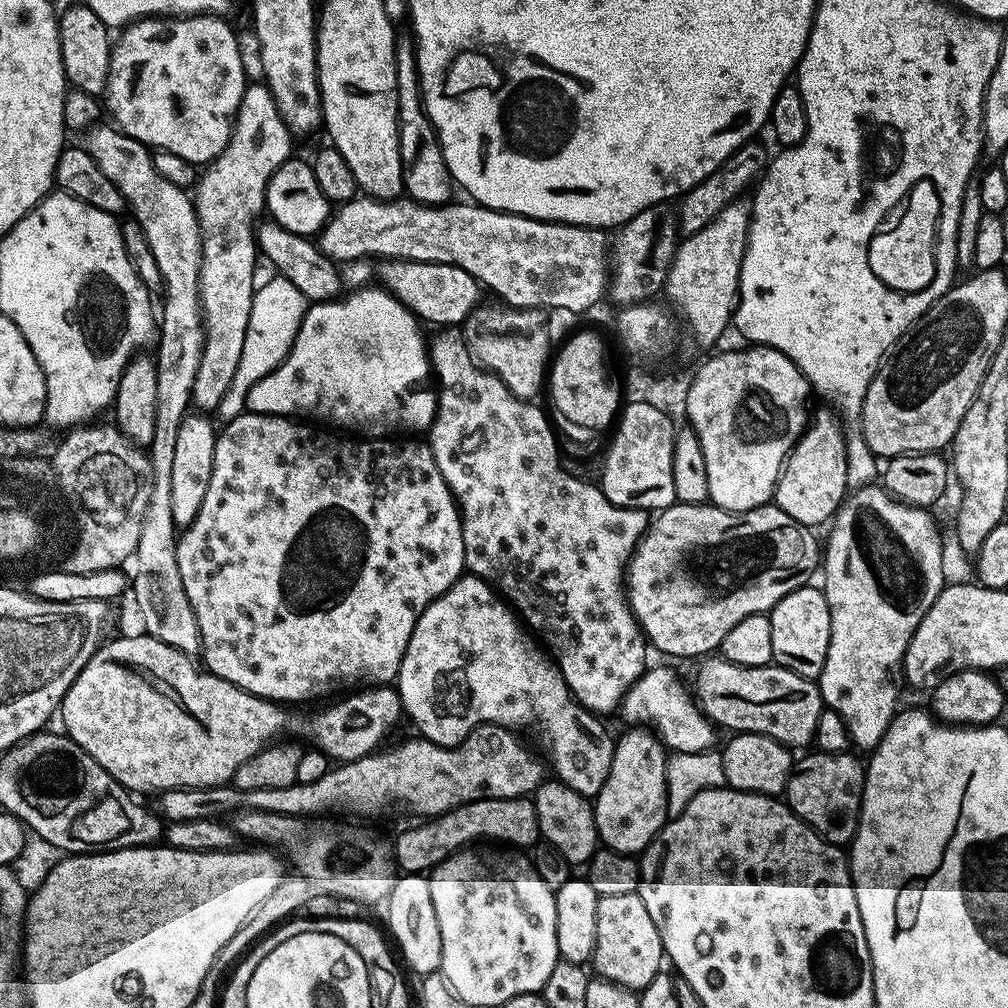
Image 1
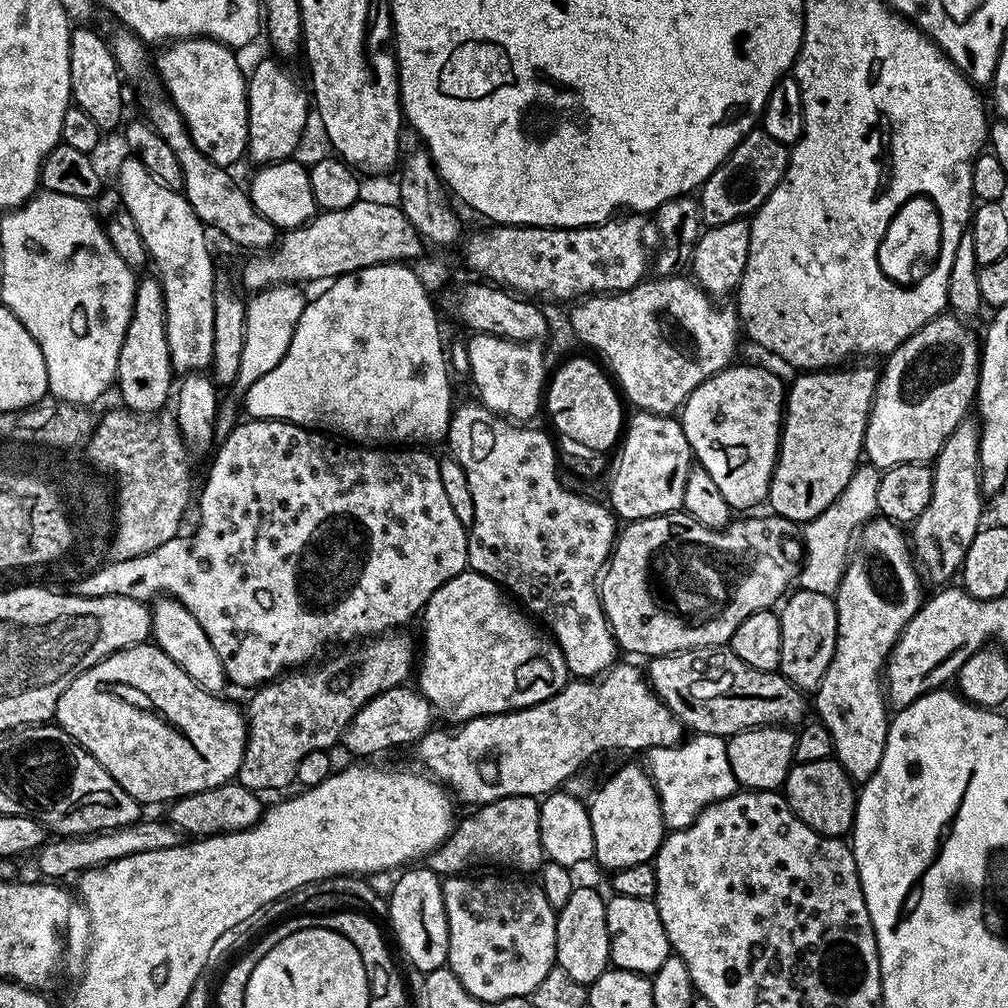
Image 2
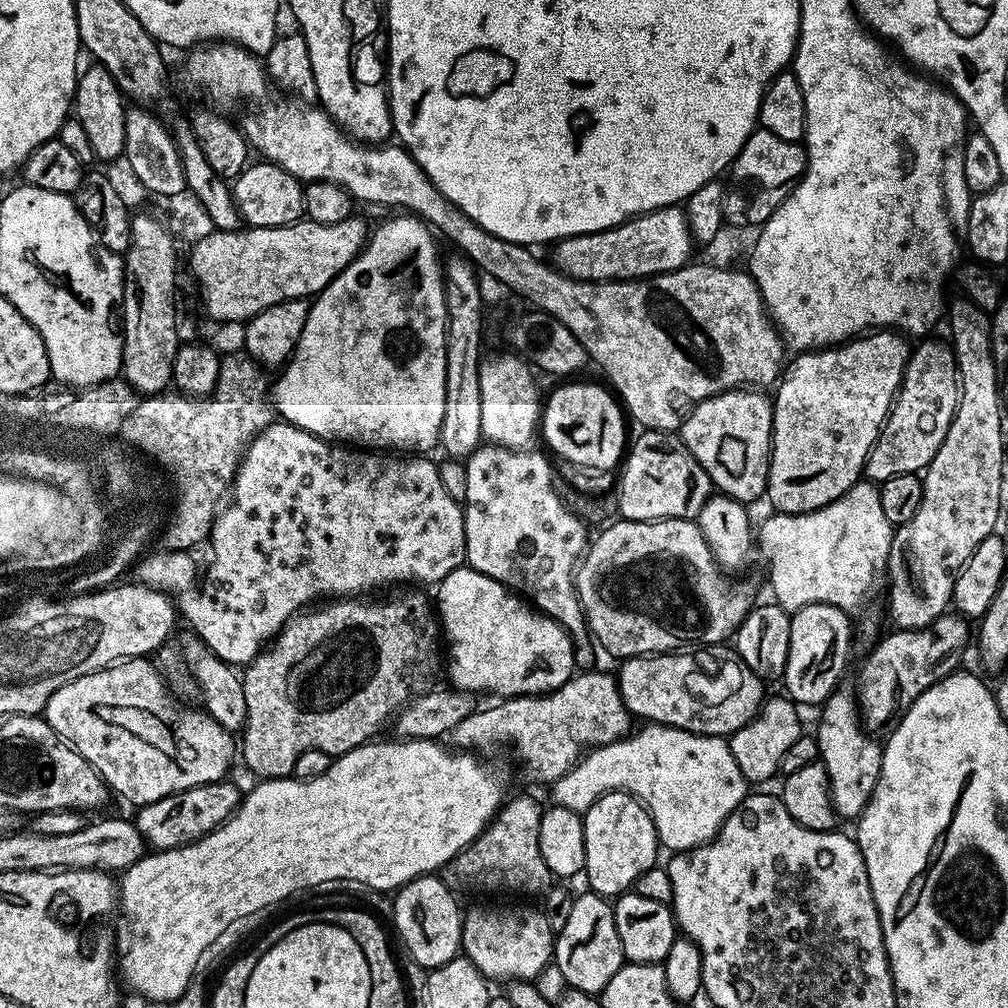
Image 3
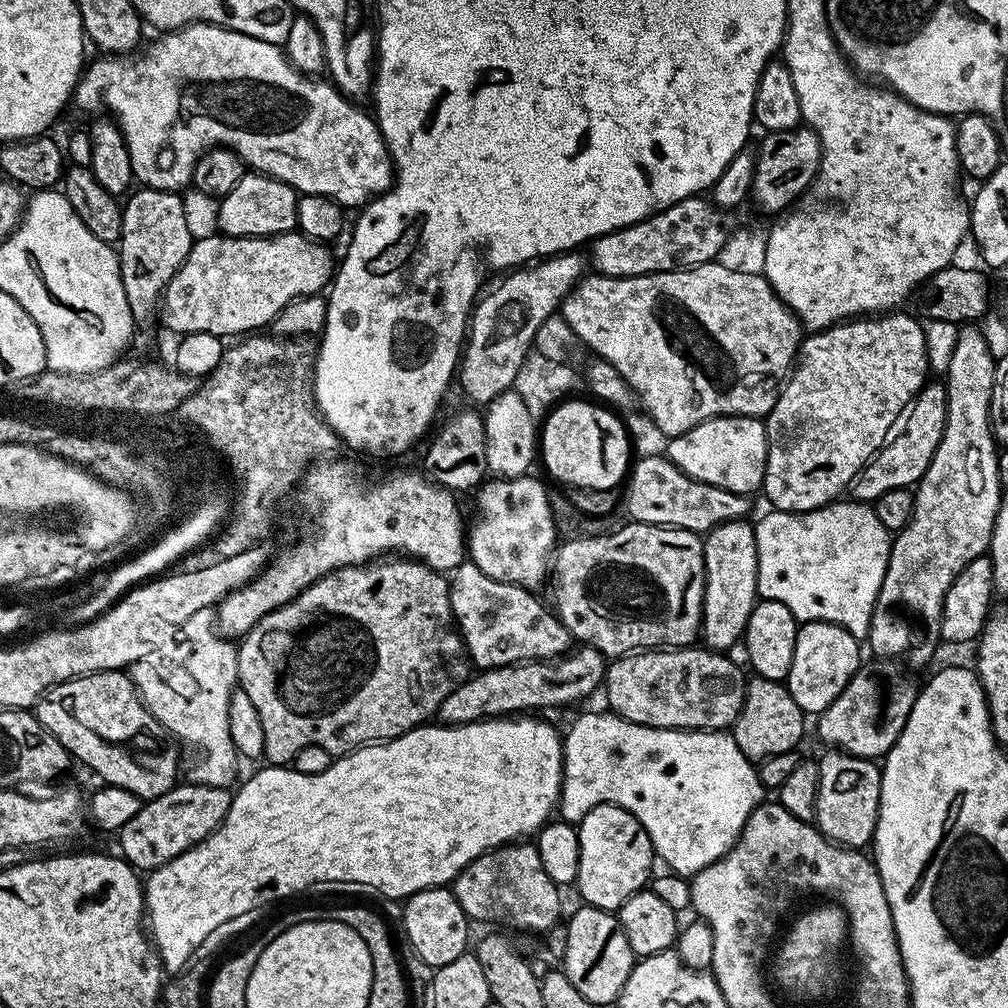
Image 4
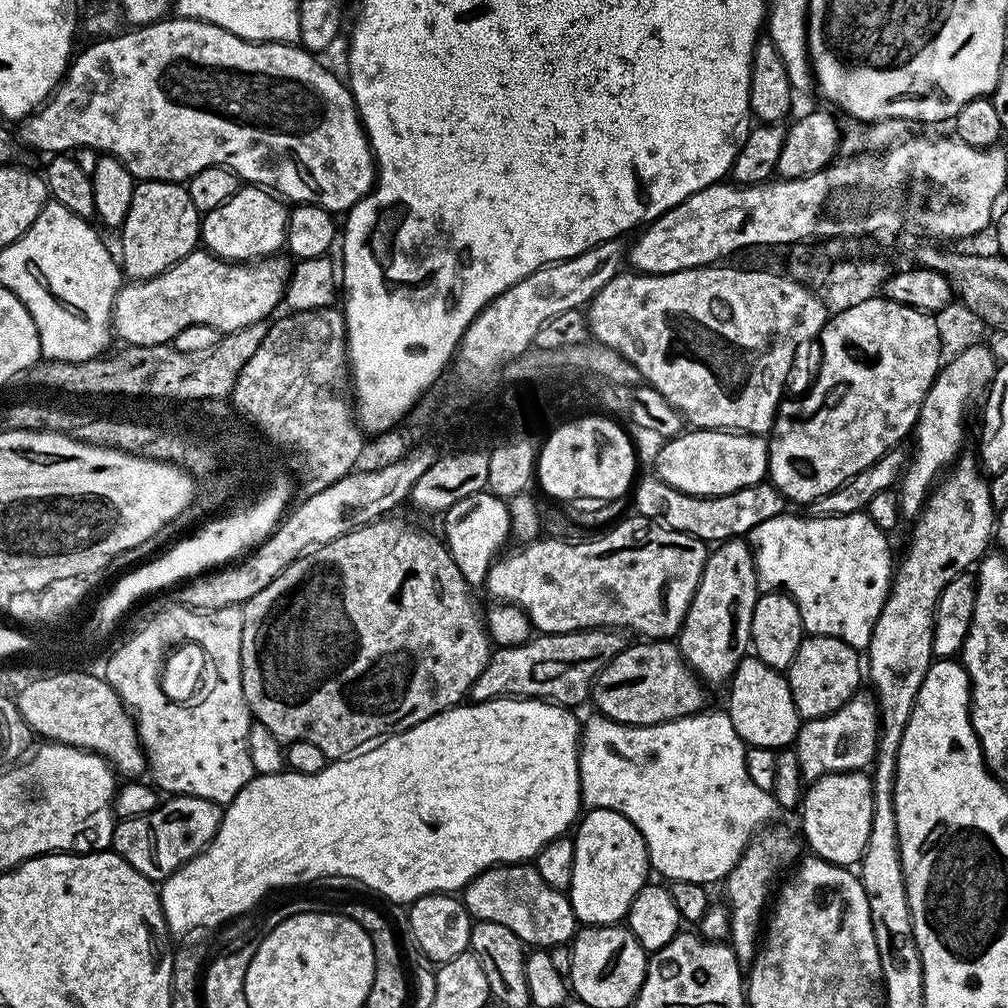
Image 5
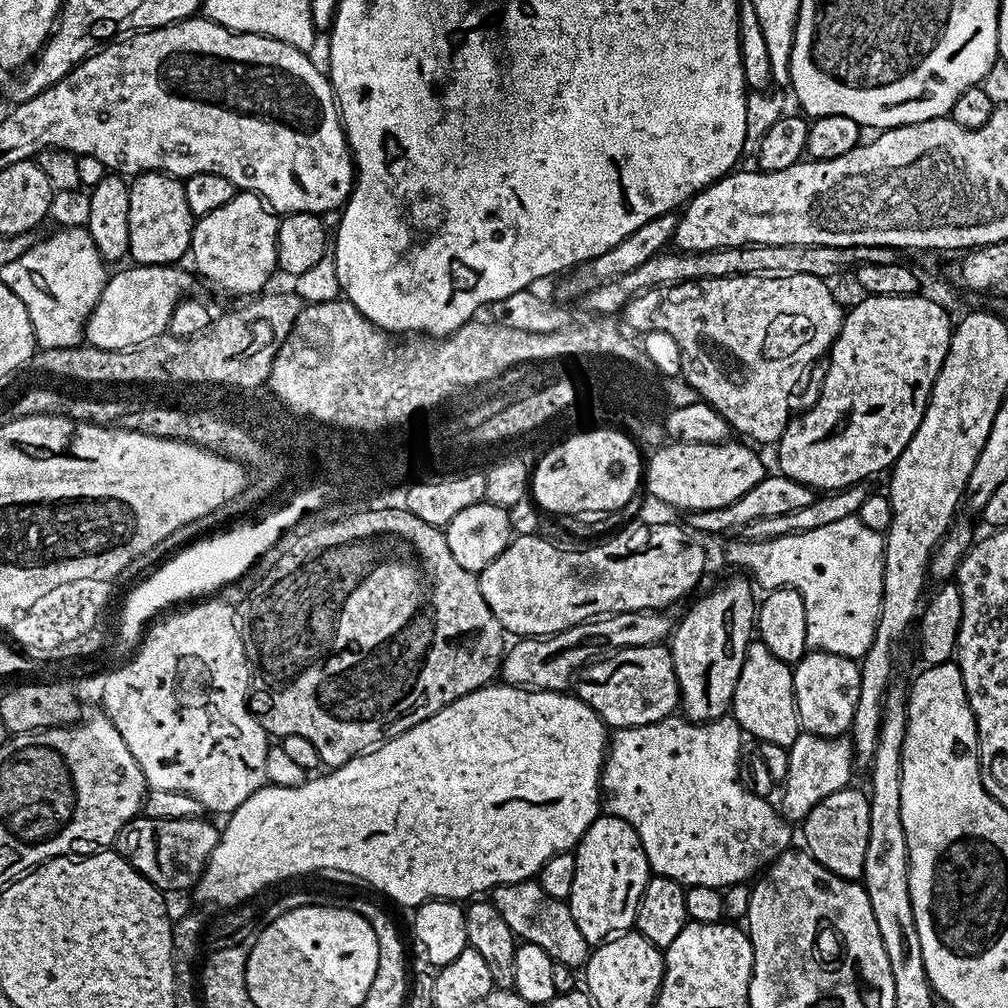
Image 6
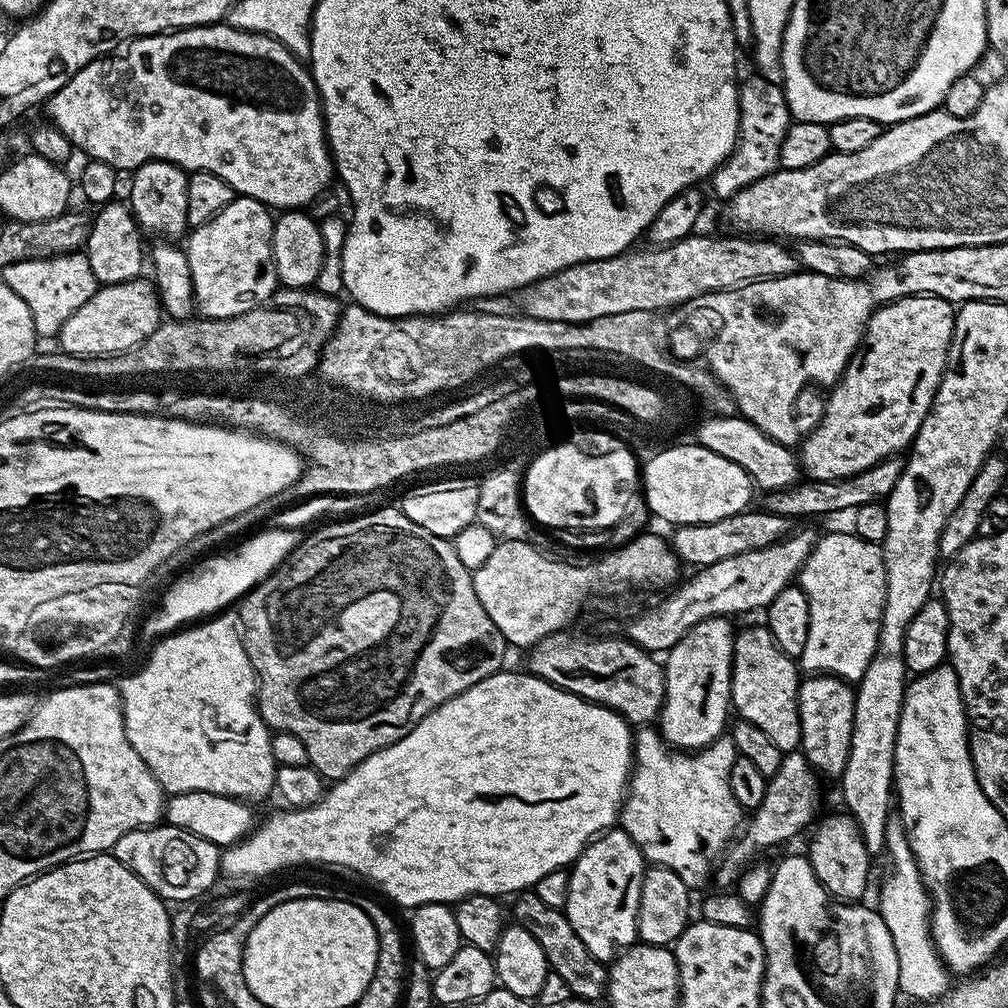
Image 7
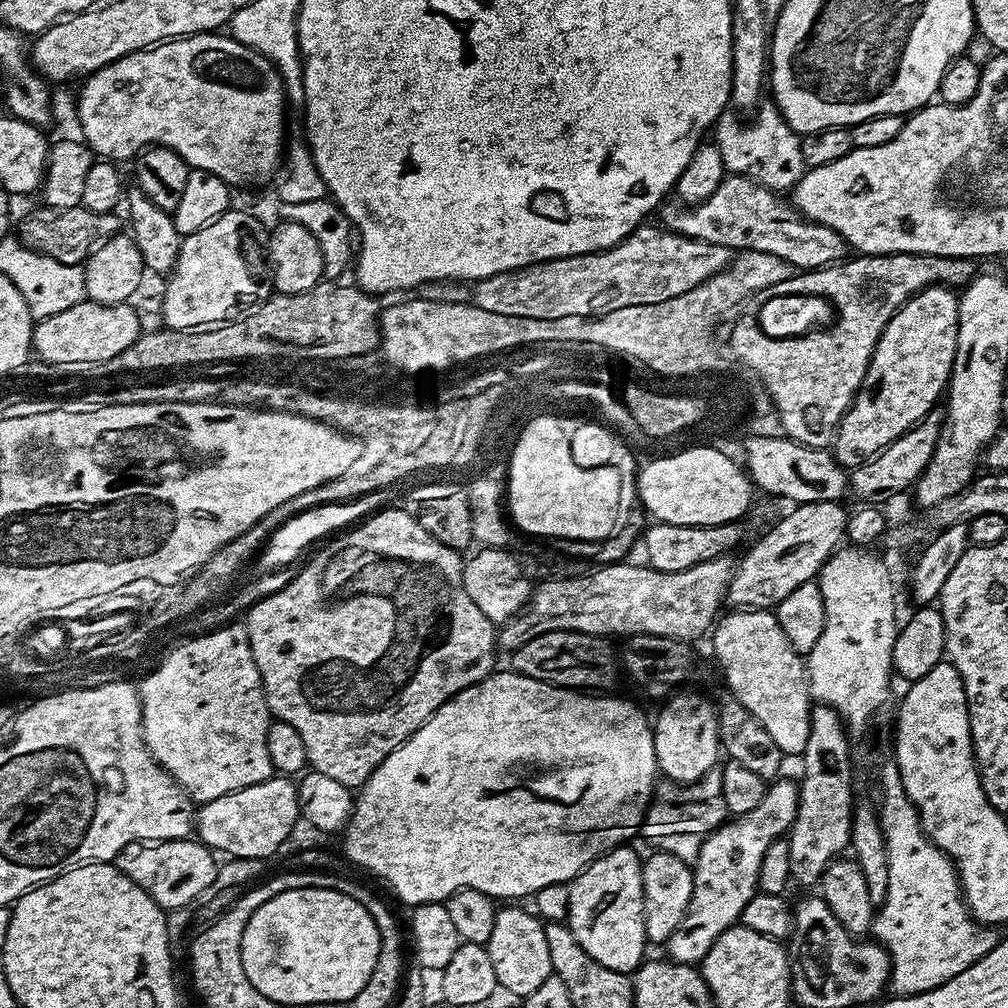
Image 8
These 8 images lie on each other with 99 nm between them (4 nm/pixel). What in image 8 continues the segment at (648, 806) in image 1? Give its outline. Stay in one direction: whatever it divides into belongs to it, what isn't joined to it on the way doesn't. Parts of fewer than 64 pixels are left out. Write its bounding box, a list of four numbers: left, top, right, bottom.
[567,846,649,973]

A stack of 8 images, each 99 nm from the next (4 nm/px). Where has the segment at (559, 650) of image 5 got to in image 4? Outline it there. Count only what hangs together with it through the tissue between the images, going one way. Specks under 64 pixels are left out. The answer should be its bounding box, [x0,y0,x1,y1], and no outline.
[438,646,605,724]

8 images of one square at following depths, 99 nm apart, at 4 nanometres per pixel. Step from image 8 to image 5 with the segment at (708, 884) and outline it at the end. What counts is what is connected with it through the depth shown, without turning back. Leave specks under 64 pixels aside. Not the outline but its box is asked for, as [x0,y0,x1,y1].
[794,694,880,781]

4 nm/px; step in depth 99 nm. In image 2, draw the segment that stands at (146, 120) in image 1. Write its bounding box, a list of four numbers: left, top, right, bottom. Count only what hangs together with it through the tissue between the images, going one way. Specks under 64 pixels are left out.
[154,36,248,166]

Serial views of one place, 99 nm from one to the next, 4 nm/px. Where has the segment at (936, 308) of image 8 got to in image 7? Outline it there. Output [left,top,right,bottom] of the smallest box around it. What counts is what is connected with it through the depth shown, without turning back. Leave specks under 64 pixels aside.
[798,296,956,480]

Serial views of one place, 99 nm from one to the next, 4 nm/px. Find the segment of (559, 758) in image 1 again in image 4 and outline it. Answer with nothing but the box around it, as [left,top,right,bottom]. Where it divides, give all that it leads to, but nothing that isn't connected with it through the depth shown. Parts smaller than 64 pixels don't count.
[449,560,571,669]

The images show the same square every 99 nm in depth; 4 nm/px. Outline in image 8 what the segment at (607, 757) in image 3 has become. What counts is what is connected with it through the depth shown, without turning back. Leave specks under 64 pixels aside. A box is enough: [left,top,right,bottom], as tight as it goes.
[642,771,726,861]

